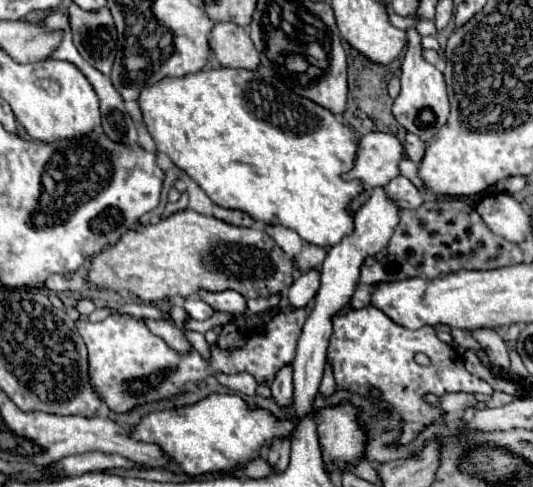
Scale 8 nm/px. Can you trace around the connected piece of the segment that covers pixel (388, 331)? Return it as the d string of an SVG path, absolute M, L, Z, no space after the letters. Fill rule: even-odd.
M364 306L360 310L348 310L344 314L336 314L336 316L332 316L332 326L334 326L334 332L330 336L328 362L330 362L332 372L334 372L336 388L348 390L348 392L354 392L360 396L366 396L370 392L370 388L378 388L382 402L386 402L390 406L390 408L386 408L386 414L398 414L402 418L402 436L400 436L398 444L410 444L428 424L434 424L438 418L444 416L444 414L440 414L440 408L436 408L424 400L426 394L444 396L450 392L470 392L470 394L476 394L476 392L492 394L494 392L488 382L472 376L464 368L462 356L452 346L438 340L432 326L408 330L408 328L396 324L392 318L388 318L376 306ZM418 352L424 352L430 358L430 366L418 366L414 362L414 356Z

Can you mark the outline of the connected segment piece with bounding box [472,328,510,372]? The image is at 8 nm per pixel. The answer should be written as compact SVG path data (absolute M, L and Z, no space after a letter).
M480 328L480 330L472 330L472 336L482 344L482 348L486 350L492 368L496 370L510 370L510 356L508 356L508 346L506 342L500 338L500 334L496 330L490 328Z

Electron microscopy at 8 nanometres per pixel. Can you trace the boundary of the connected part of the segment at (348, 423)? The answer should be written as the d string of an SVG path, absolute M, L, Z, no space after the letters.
M348 402L336 408L324 408L314 414L318 422L318 436L322 452L330 454L334 462L356 464L364 454L366 434L356 422L356 408Z

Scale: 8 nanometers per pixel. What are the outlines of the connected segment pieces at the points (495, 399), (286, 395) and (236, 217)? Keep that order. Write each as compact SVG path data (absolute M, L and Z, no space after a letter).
M494 392L488 402L476 402L474 408L496 408L496 406L504 406L504 404L508 404L512 400L514 398L508 396L508 394L504 394L504 392Z
M284 366L276 374L276 378L272 382L272 396L278 402L278 406L282 406L282 408L292 404L292 368L290 366Z
M214 206L214 212L212 212L218 220L226 222L226 224L232 224L232 226L254 226L254 220L244 214L244 212L238 212L238 210L228 210L228 208L220 208L220 206Z

